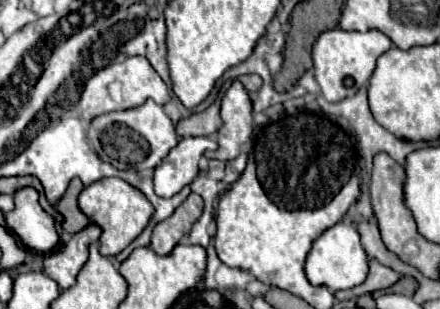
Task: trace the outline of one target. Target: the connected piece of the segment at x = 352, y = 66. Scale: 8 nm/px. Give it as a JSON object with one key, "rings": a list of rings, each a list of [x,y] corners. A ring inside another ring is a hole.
{"rings":[[[339,27],[323,31],[313,45],[313,73],[327,101],[341,101],[359,91],[359,87],[369,81],[375,61],[391,47],[391,39],[381,31],[343,31]]]}

